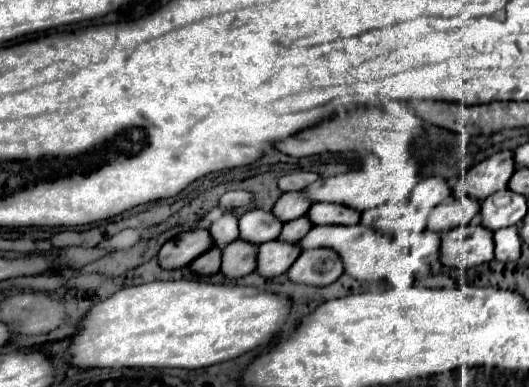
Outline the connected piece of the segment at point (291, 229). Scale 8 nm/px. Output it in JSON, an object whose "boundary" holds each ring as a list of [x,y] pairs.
{"boundary":[[[300,216],[300,218],[290,220],[290,222],[284,224],[284,232],[280,234],[280,240],[296,240],[296,242],[300,242],[308,234],[310,228],[312,228],[310,218],[308,216]]]}

